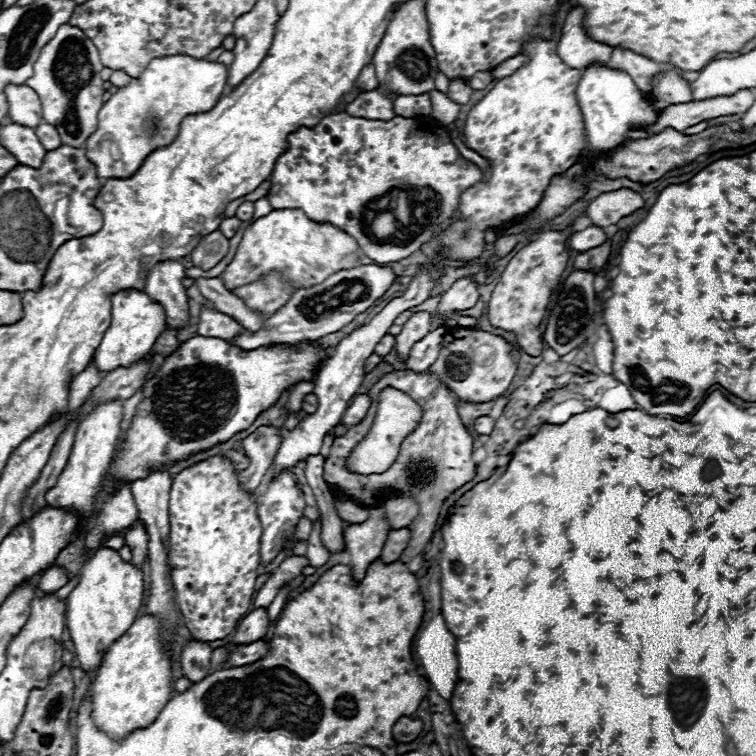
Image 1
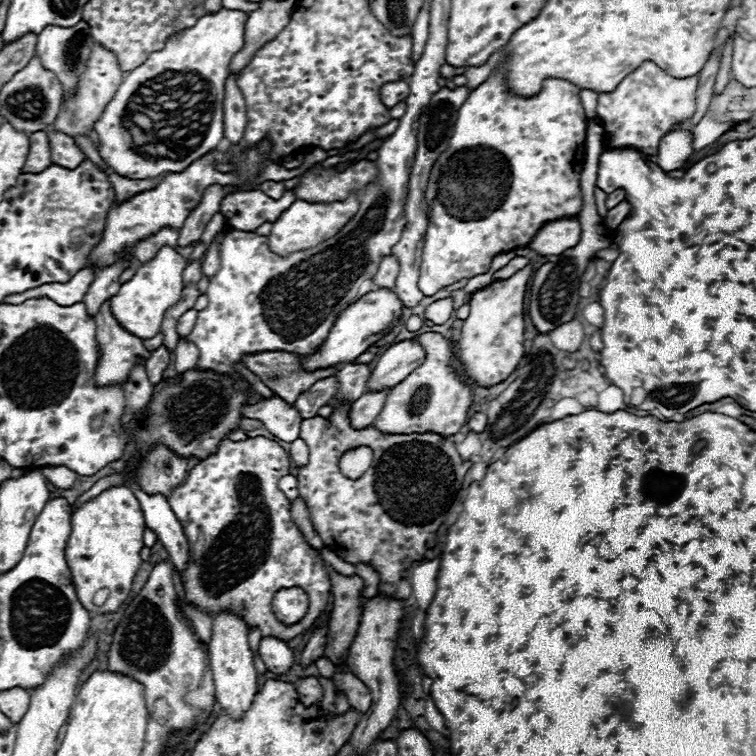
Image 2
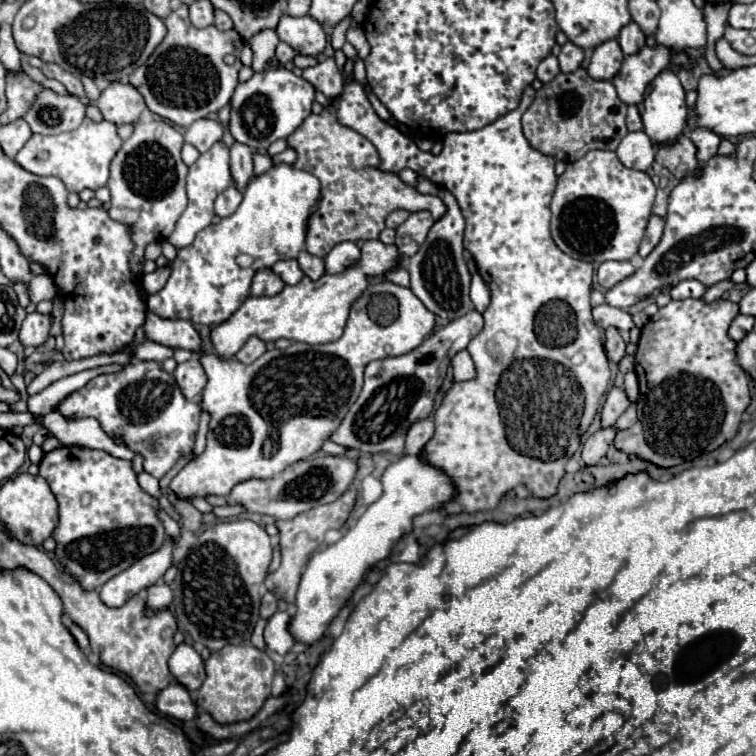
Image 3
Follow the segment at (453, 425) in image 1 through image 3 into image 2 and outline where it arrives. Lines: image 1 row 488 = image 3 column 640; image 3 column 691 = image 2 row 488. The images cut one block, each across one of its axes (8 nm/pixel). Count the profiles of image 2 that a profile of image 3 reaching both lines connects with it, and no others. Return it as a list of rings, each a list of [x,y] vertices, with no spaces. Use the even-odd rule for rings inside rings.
[[[332,402],[332,406],[336,406],[336,410],[332,412],[330,418],[314,416],[304,420],[300,426],[300,438],[308,444],[308,452],[310,452],[310,462],[304,468],[298,468],[300,496],[306,502],[310,510],[312,526],[318,532],[318,536],[324,540],[324,544],[336,556],[340,556],[350,564],[358,564],[358,562],[372,564],[380,572],[380,592],[394,596],[396,584],[404,578],[402,572],[406,572],[412,566],[412,562],[422,560],[426,550],[434,548],[436,532],[444,522],[444,514],[448,512],[448,506],[452,506],[456,494],[460,492],[460,486],[472,462],[462,460],[456,450],[456,444],[446,436],[434,432],[382,434],[374,426],[354,430],[348,418],[350,404]],[[358,444],[374,448],[374,460],[370,470],[362,478],[350,480],[340,474],[338,458],[346,448]]]

